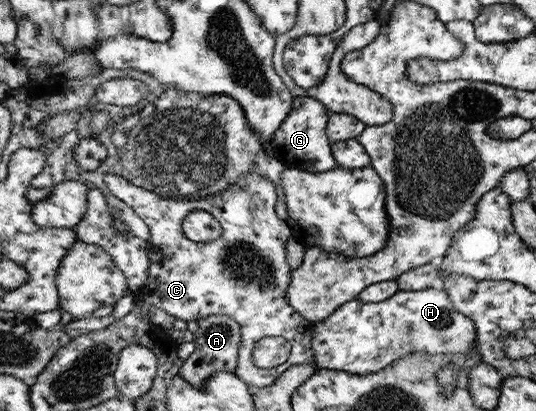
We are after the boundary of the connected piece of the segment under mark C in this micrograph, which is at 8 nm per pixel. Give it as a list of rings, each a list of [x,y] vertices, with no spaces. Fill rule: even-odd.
[[[249,172],[229,190],[199,200],[175,200],[175,198],[161,196],[157,192],[151,192],[151,189],[137,186],[119,173],[109,173],[105,181],[112,190],[112,194],[122,203],[133,207],[135,212],[147,221],[152,230],[150,254],[153,266],[150,268],[150,278],[147,279],[145,288],[137,292],[138,297],[143,300],[143,307],[136,310],[143,316],[143,320],[153,322],[151,308],[161,308],[171,316],[184,319],[186,322],[199,320],[209,315],[227,315],[234,318],[241,325],[242,348],[238,352],[238,368],[233,373],[251,387],[270,387],[291,367],[310,363],[315,365],[314,359],[317,358],[317,354],[313,349],[314,324],[308,321],[294,305],[291,305],[286,296],[293,279],[291,268],[287,264],[287,243],[292,228],[290,224],[283,222],[281,217],[275,216],[277,192],[275,192],[273,181],[267,180],[259,172],[253,172],[253,174]],[[198,209],[210,212],[222,224],[224,231],[221,239],[201,243],[192,242],[186,238],[181,224],[185,222],[186,215]],[[266,336],[283,336],[291,342],[292,349],[285,363],[262,369],[253,363],[251,354],[255,342],[259,342]]]

